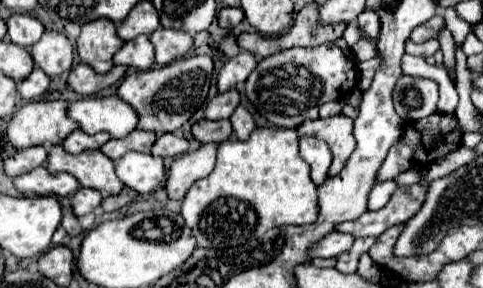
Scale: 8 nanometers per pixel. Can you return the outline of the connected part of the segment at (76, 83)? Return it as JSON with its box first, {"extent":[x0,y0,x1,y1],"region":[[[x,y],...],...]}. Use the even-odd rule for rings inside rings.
{"extent":[68,64,128,96],"region":[[[78,64],[76,68],[70,70],[68,86],[78,94],[90,96],[90,94],[96,94],[102,88],[108,88],[108,86],[116,84],[118,80],[122,80],[126,70],[128,70],[126,66],[114,66],[108,74],[96,74],[88,64]]]}

